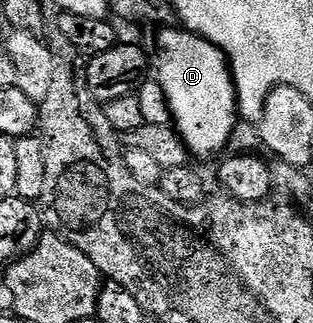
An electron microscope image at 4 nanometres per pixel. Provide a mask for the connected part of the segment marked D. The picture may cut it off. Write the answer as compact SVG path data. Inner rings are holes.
M172 25L162 28L159 39L159 56L154 56L153 71L168 101L170 118L173 126L183 138L183 144L192 156L199 159L211 159L214 155L222 156L231 134L235 131L235 123L240 122L239 102L235 96L235 82L231 79L231 66L227 64L227 56L221 48L213 45L209 40L201 38L193 31L184 30L183 39L178 39L180 28Z

